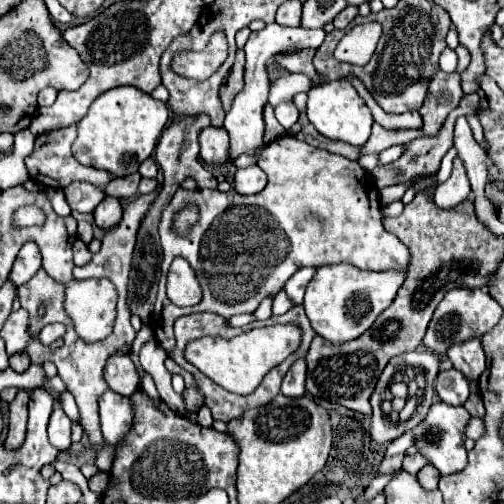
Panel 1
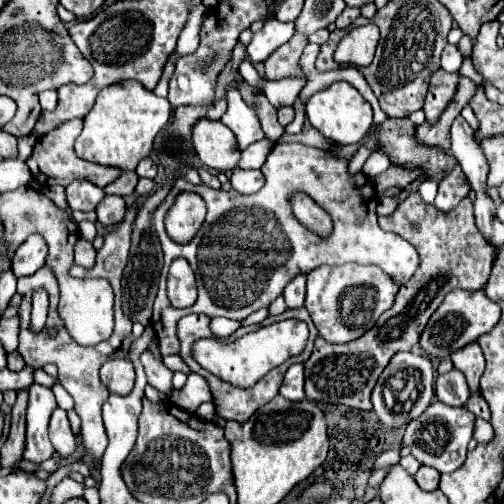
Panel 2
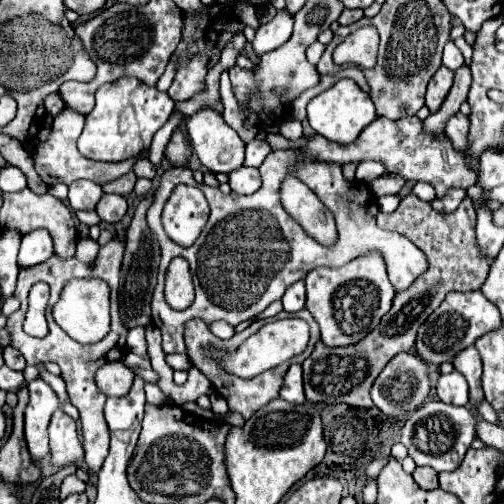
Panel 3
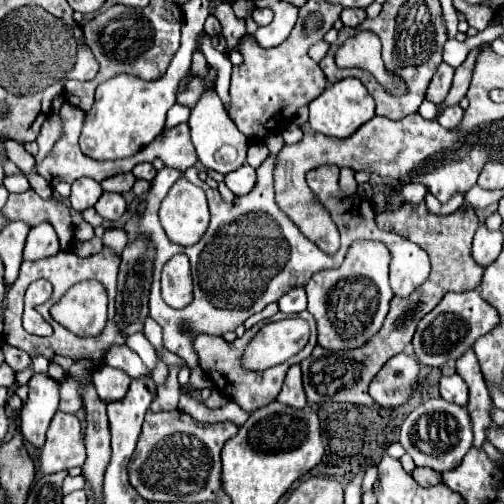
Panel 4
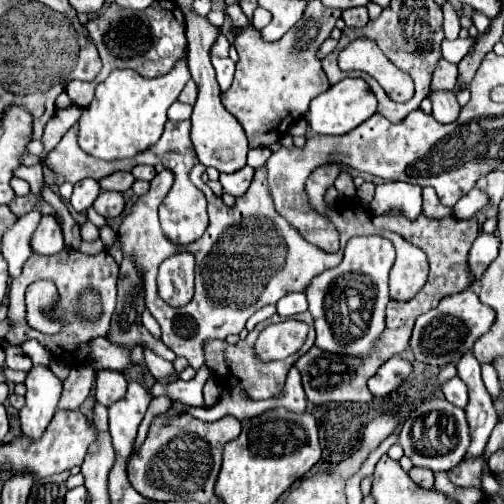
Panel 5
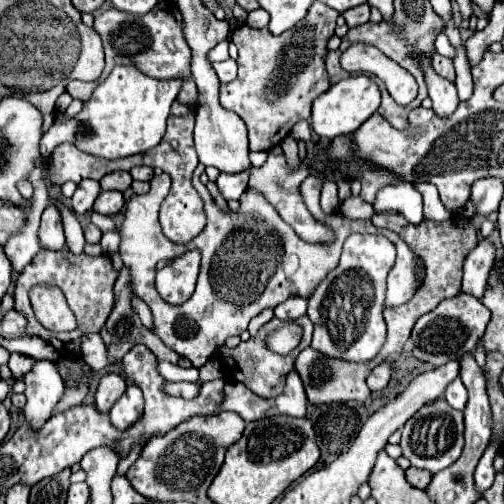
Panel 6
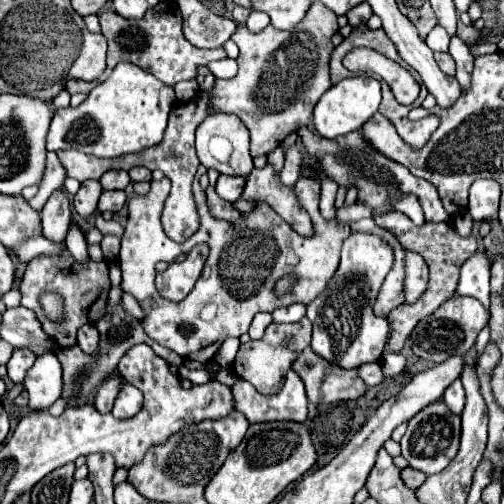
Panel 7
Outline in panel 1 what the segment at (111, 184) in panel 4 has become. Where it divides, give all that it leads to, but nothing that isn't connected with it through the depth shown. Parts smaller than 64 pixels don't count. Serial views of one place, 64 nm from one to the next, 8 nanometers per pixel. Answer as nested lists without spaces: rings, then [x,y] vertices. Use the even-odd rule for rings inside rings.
[[[132,174],[132,176],[124,176],[124,178],[114,178],[106,186],[106,194],[114,196],[118,200],[122,200],[122,198],[134,198],[138,194],[138,182],[140,182],[140,178],[142,178],[140,174]]]

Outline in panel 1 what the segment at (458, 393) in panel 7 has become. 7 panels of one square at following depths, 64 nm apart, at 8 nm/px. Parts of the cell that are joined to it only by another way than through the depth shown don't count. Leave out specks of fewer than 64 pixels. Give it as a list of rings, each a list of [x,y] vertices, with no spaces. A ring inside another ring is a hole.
[[[456,368],[438,372],[436,392],[438,392],[440,400],[446,402],[446,404],[450,404],[450,406],[462,406],[468,400],[468,396],[470,396],[470,392],[468,392],[468,380]]]

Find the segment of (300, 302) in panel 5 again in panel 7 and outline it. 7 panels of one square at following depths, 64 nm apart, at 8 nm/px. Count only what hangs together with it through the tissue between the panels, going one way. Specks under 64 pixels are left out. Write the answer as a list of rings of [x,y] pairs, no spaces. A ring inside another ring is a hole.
[[[290,304],[284,308],[276,308],[276,312],[272,312],[274,322],[298,322],[300,318],[306,316],[306,306],[304,304]]]

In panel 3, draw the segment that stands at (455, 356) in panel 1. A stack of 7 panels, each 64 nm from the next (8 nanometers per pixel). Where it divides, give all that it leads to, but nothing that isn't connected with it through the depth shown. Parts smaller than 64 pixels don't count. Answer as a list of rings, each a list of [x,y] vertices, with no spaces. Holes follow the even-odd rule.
[[[472,346],[472,348],[464,350],[464,352],[458,352],[458,356],[454,356],[452,364],[468,380],[468,386],[470,386],[470,410],[480,420],[480,416],[478,416],[478,412],[474,408],[480,400],[484,400],[484,392],[482,392],[482,384],[480,384],[480,376],[482,376],[482,360],[480,360],[480,354]]]

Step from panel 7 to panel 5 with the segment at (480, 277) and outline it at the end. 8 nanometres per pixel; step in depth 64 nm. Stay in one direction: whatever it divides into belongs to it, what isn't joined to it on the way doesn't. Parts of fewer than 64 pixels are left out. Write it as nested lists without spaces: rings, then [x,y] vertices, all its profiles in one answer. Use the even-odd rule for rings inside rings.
[[[480,232],[478,238],[474,240],[472,248],[470,248],[470,270],[474,274],[474,282],[478,284],[482,272],[490,266],[490,262],[498,256],[498,248],[500,248],[500,238],[496,234],[484,234]]]

